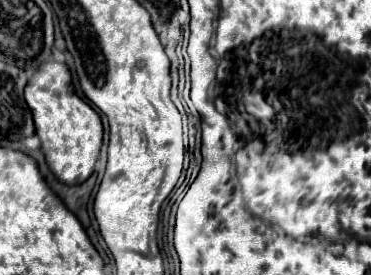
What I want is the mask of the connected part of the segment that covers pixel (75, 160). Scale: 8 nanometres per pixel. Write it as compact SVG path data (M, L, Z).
M45 61L39 65L25 87L25 101L33 111L37 135L41 137L41 149L55 177L67 185L87 181L103 145L103 123L99 113L77 97L69 67L59 61Z

